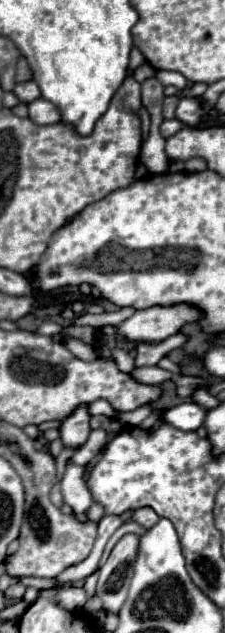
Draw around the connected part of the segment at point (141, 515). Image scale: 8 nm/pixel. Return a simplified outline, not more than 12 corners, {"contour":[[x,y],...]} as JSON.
{"contour":[[138,509],[132,521],[150,529],[158,523],[158,515],[152,509]]}

